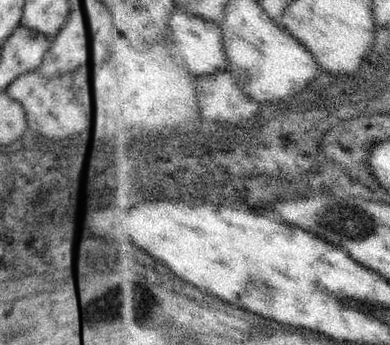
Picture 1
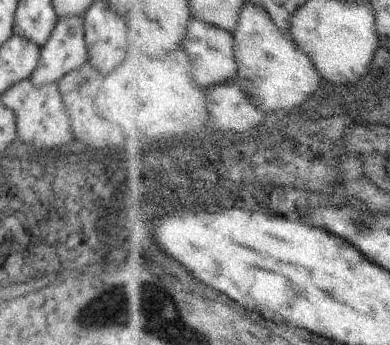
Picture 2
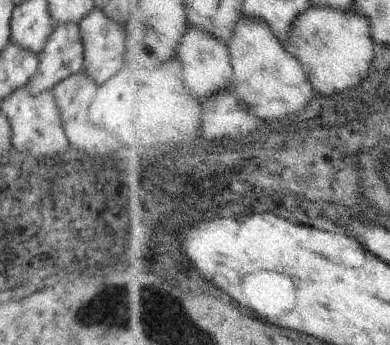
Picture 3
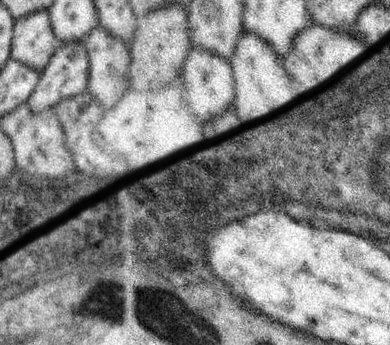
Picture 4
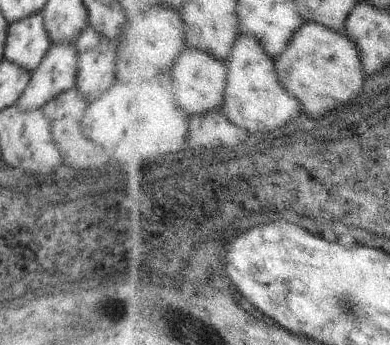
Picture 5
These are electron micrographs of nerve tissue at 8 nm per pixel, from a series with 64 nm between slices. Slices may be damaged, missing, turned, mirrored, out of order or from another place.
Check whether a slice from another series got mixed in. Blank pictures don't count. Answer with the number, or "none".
none

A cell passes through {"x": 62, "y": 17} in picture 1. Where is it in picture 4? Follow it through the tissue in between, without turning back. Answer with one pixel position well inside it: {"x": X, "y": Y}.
{"x": 34, "y": 41}

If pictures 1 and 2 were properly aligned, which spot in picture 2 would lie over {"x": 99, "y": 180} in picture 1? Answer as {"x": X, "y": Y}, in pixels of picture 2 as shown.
{"x": 114, "y": 179}

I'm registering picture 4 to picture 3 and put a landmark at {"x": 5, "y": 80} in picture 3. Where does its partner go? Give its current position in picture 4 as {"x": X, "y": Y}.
{"x": 10, "y": 88}

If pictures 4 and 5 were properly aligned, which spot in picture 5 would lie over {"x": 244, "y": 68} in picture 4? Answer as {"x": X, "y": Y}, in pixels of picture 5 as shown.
{"x": 238, "y": 59}

